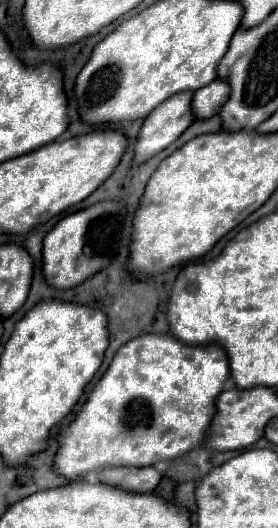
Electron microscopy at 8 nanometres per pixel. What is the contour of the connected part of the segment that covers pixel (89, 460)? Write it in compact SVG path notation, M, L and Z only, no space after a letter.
M143 334L139 338L133 338L131 342L127 342L125 346L121 346L113 358L113 362L109 364L107 372L101 376L101 380L93 386L87 402L81 406L81 410L75 414L75 418L71 420L71 424L67 424L61 434L59 434L59 450L55 456L55 464L53 470L67 478L69 482L77 482L83 480L87 472L95 472L101 468L109 468L109 466L129 466L129 468L145 468L145 466L155 466L161 460L173 460L189 450L193 450L195 446L201 446L205 440L205 430L211 424L211 418L215 414L215 398L217 394L223 390L225 382L229 378L229 362L227 362L227 354L219 348L219 346L187 346L181 344L179 340L175 340L169 334Z

